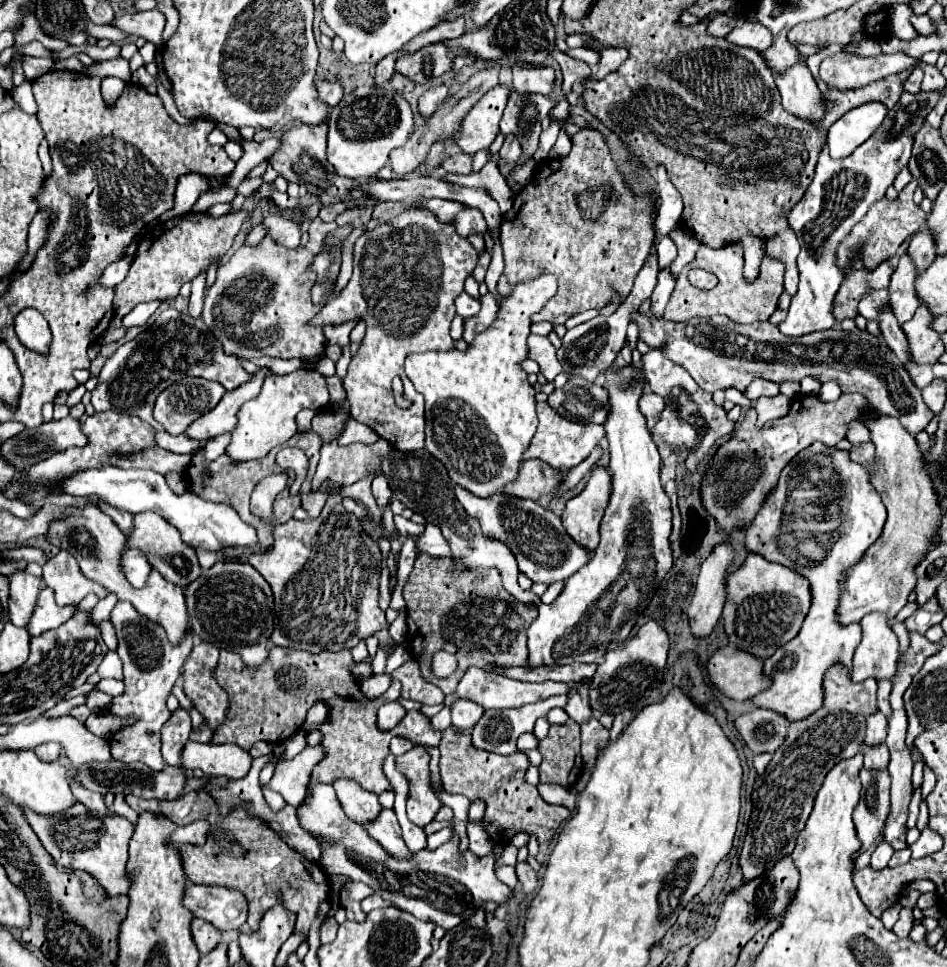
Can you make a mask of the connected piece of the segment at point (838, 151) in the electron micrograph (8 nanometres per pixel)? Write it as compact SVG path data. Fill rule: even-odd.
M870 101L866 105L858 105L848 113L844 113L844 117L840 117L828 129L828 147L832 157L840 159L850 155L880 127L886 115L888 107L880 101Z

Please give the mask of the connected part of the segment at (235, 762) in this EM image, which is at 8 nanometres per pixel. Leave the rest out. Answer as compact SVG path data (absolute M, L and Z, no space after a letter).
M188 741L180 753L182 767L186 771L202 769L206 775L218 777L226 775L230 779L240 779L250 771L252 757L238 745L214 745Z

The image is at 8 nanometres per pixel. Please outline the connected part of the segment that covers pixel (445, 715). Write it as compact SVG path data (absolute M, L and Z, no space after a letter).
M444 707L438 715L434 715L432 717L432 725L436 727L436 729L446 729L446 727L450 727L452 723L450 723L450 707Z

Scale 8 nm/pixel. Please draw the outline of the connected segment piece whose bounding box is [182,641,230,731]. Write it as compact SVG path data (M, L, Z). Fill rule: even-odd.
M200 641L194 645L192 653L184 663L184 691L194 701L196 709L206 719L206 725L216 731L228 717L230 697L218 685L214 671L218 665L218 649Z

